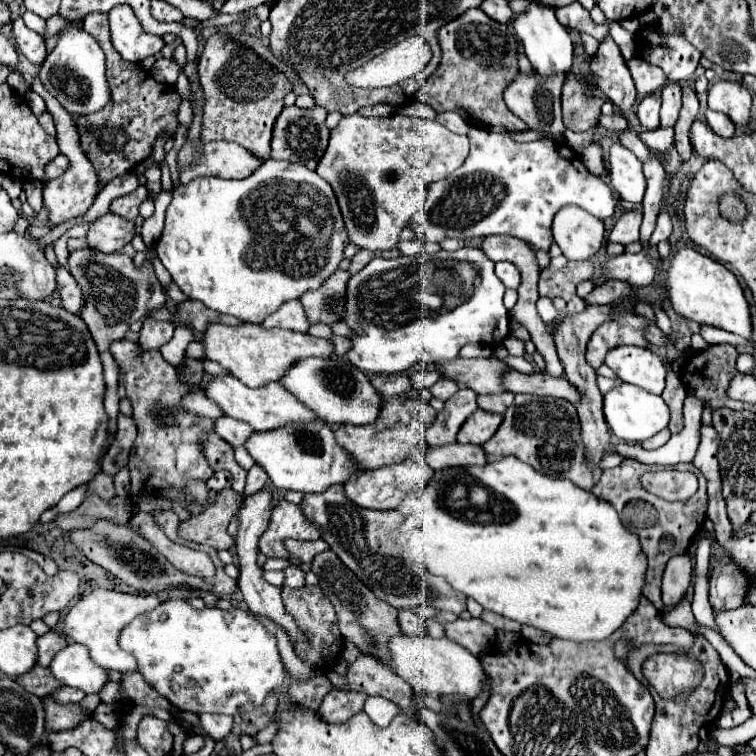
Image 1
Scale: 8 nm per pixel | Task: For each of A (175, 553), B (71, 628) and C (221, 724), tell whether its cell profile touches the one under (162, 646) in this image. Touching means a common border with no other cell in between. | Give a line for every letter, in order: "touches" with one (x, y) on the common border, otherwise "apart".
A: apart
B: touches (128, 623)
C: touches (216, 713)

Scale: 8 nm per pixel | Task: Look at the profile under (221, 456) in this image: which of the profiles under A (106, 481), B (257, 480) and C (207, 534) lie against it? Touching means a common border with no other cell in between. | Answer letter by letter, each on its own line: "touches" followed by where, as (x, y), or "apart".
A: apart
B: touches (245, 482)
C: touches (235, 491)

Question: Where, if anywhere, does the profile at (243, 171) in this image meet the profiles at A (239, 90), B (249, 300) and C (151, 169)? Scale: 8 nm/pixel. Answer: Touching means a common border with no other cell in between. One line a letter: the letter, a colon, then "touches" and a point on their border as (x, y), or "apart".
A: touches (238, 145)
B: touches (221, 177)
C: apart

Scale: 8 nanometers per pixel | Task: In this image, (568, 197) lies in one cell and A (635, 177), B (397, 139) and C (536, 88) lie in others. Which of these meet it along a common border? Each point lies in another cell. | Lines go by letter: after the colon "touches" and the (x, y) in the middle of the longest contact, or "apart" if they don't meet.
A: touches (613, 189)
B: touches (437, 181)
C: touches (555, 139)

